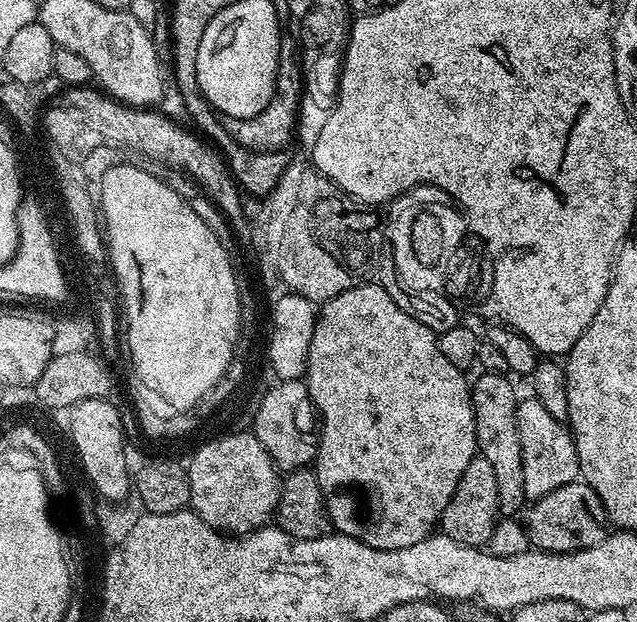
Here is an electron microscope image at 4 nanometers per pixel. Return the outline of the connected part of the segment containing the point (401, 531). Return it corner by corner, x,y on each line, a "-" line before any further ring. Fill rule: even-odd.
357,283
353,289
342,291
342,295
323,302
316,315
306,370
306,384
318,414
318,444
314,472
324,496
324,506
328,509
331,528
375,549
414,547
414,543
422,543
422,539
431,537
439,526
440,516
446,511
446,503
450,503
466,467
470,467
470,463
478,456
469,378
464,378
465,370
454,367
454,363
450,363
450,359
442,355
436,338
437,334
432,333
418,319
404,311
379,283

